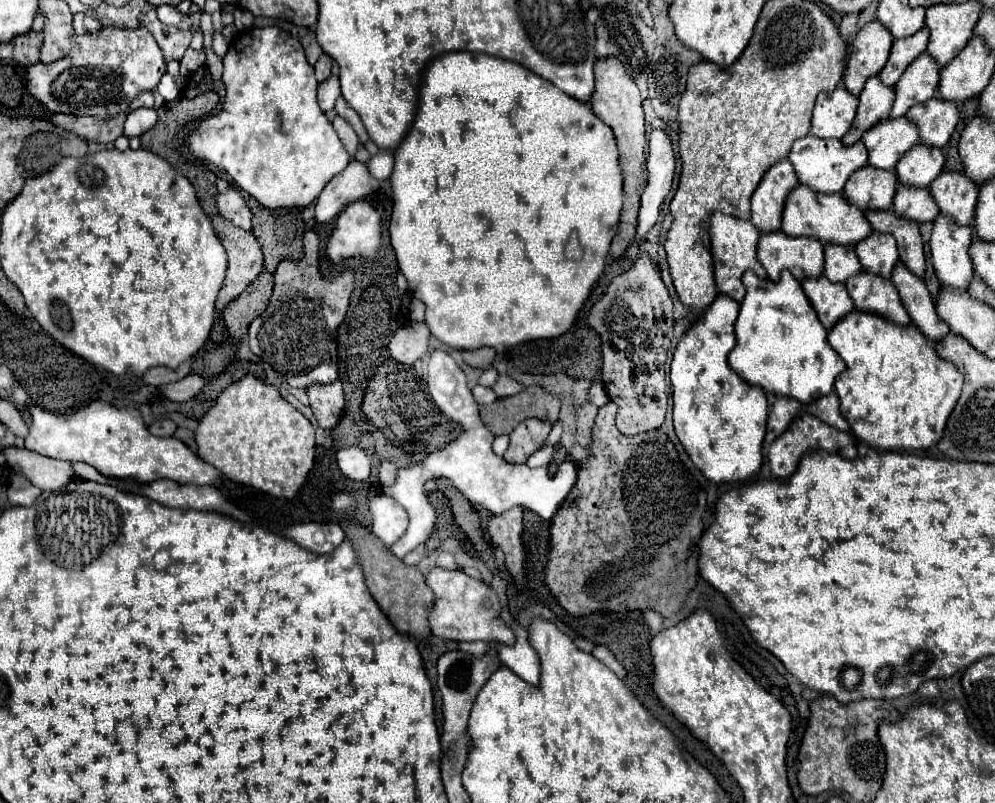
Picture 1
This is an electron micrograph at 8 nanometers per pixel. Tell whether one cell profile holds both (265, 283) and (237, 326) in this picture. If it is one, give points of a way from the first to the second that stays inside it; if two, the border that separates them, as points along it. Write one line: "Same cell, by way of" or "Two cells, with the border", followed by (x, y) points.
Same cell, by way of (252, 307)

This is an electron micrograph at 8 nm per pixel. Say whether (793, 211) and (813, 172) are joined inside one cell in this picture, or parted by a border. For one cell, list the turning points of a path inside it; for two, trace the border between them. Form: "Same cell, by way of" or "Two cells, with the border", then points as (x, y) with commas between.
Two cells, with the border (799, 183), (805, 184), (805, 187), (809, 187), (811, 191), (817, 192), (818, 194), (833, 195), (843, 193)

